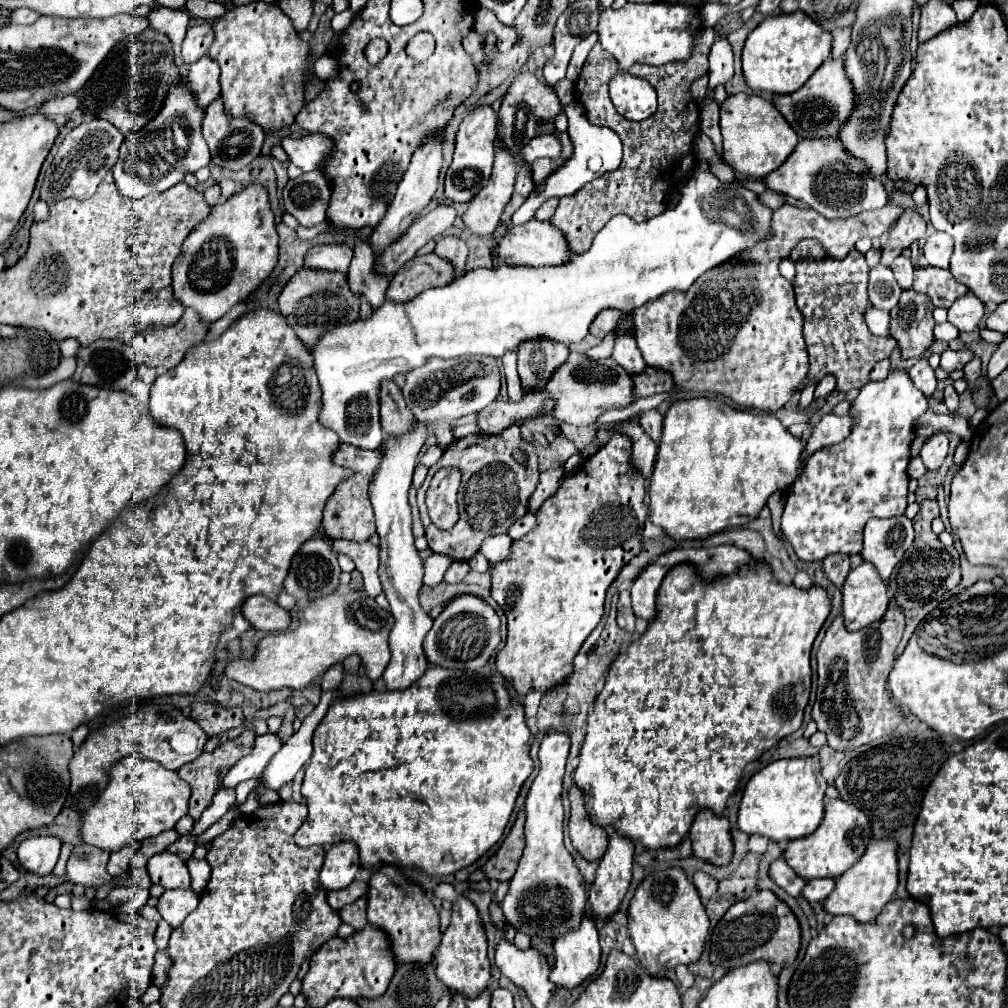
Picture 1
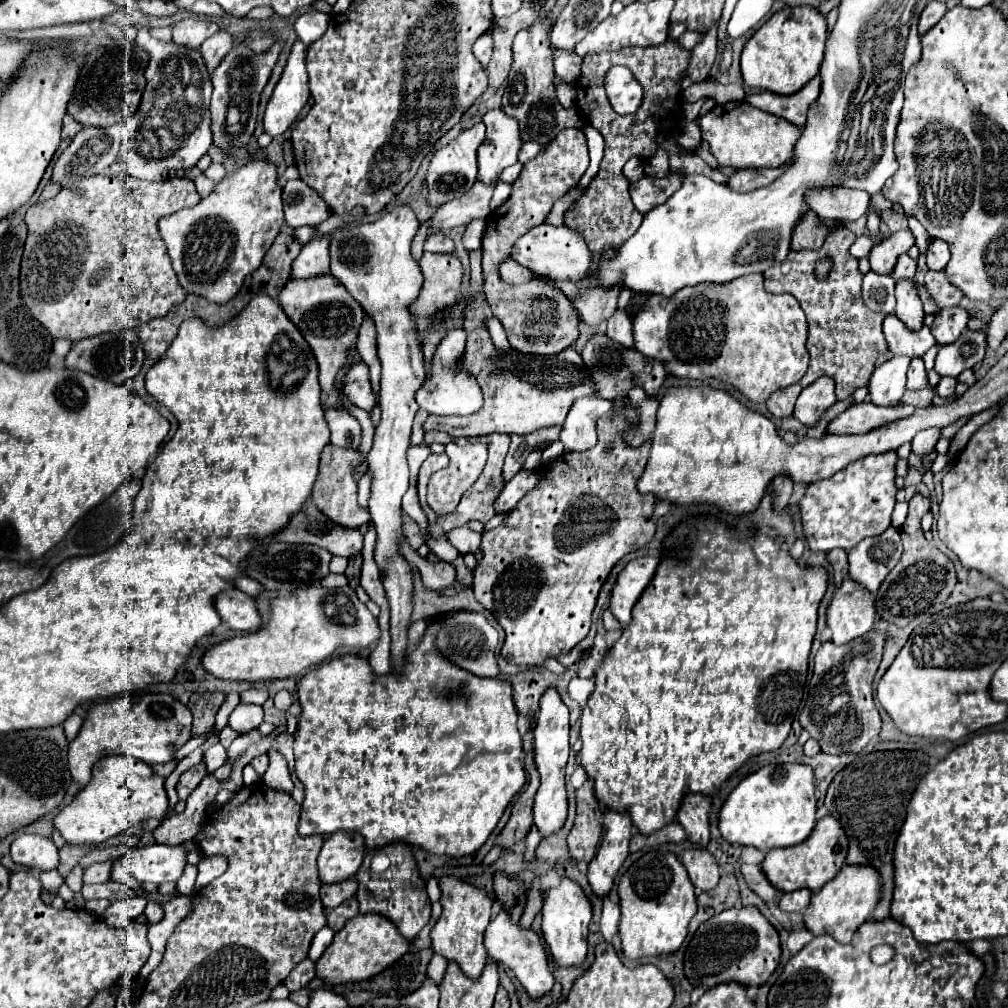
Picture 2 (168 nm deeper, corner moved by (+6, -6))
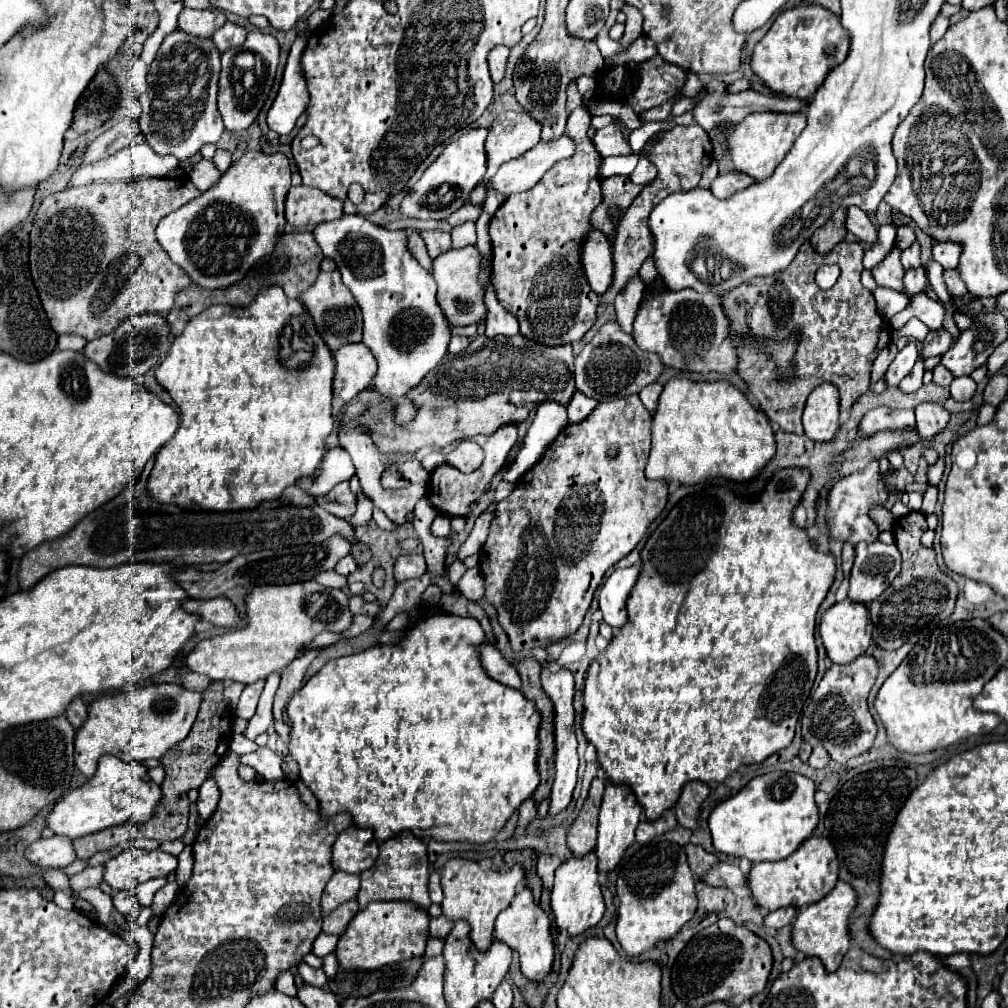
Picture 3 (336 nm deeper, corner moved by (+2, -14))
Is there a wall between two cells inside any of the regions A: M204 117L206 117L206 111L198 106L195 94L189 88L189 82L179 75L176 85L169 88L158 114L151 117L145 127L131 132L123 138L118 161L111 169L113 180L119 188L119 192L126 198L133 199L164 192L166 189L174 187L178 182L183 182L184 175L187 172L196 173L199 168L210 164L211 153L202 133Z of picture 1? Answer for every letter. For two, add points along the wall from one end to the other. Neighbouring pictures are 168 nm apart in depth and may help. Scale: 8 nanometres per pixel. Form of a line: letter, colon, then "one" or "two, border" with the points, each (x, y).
A: one

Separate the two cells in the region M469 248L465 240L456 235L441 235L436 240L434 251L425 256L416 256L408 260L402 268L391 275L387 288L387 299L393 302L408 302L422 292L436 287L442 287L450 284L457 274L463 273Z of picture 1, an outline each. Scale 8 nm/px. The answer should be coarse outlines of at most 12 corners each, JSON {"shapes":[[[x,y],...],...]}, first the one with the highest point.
{"shapes":[[[441,235],[435,255],[453,262],[457,274],[463,273],[469,248],[456,235]],[[435,252],[391,275],[387,299],[408,302],[450,284],[453,262]]]}

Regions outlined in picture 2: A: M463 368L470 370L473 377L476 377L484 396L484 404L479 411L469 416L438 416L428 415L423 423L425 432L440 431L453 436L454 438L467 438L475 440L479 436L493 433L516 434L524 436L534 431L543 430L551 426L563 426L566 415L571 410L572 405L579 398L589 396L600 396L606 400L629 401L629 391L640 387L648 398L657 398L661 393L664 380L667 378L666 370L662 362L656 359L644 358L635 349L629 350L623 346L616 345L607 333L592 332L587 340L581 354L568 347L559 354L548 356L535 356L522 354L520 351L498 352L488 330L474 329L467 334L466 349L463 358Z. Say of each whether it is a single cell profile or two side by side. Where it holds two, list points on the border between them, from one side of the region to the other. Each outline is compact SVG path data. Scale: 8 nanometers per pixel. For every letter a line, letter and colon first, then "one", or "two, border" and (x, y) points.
A: two, border (581, 354), (580, 357), (595, 384), (597, 394)

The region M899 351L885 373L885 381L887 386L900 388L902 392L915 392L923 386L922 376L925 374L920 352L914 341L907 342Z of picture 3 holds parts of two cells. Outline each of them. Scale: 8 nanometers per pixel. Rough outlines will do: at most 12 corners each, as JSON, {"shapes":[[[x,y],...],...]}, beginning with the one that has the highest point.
{"shapes":[[[907,342],[885,373],[887,386],[898,387],[920,353]],[[918,359],[897,388],[912,393],[923,386],[923,361]]]}

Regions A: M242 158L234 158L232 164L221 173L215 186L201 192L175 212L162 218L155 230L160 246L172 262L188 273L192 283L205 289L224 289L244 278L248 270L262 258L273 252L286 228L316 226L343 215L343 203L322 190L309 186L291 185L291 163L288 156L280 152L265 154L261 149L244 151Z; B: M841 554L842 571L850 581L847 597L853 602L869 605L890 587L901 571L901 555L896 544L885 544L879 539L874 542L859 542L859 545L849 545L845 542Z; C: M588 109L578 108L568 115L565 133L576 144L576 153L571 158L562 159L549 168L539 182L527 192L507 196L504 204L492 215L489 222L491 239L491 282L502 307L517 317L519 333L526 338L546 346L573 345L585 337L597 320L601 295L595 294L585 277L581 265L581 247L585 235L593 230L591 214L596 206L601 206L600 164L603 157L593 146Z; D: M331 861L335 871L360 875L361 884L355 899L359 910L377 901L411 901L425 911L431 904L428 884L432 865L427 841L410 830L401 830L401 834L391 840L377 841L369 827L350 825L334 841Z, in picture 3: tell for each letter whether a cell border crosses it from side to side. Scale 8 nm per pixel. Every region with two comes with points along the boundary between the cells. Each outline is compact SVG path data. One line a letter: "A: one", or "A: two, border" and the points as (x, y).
A: two, border (291, 185), (284, 201), (284, 218), (287, 225)
B: two, border (855, 545), (854, 559), (849, 577)
C: one
D: two, border (381, 841), (375, 862), (359, 874)

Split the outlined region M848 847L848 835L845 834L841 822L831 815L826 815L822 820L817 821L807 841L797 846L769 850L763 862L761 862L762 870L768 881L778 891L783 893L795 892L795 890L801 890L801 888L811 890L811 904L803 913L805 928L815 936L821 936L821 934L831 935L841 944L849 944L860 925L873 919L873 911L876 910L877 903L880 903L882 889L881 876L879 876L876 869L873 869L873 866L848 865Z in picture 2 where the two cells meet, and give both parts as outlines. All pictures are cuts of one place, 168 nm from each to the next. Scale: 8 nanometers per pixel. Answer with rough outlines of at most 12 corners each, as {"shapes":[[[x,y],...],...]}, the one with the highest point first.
{"shapes":[[[831,815],[807,841],[769,850],[778,891],[813,893],[847,863],[848,835]],[[844,863],[812,893],[805,928],[849,944],[873,919],[881,876]]]}

